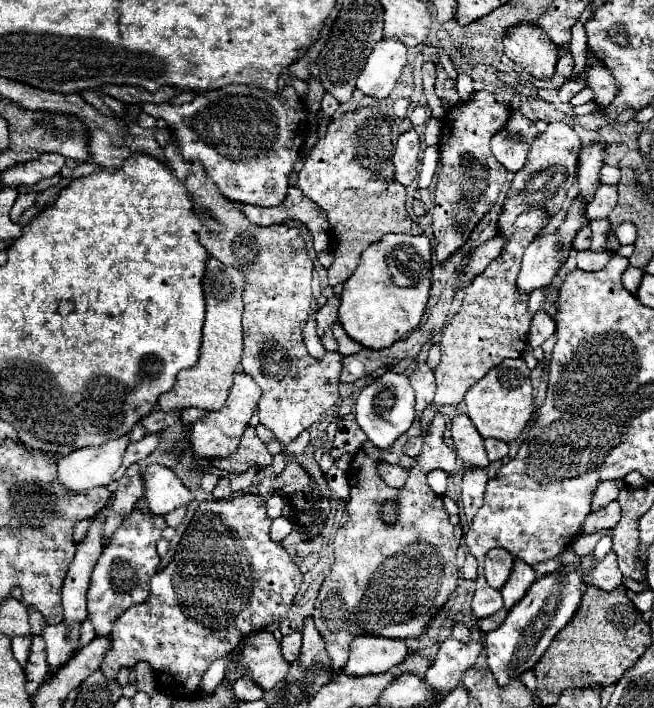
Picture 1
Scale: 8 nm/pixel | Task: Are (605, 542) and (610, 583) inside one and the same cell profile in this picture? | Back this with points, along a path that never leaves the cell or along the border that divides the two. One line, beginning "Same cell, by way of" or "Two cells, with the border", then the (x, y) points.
Two cells, with the border (592, 566), (595, 566), (597, 565), (597, 563), (600, 563), (602, 560), (604, 560), (606, 554), (608, 554), (608, 552), (611, 551)

